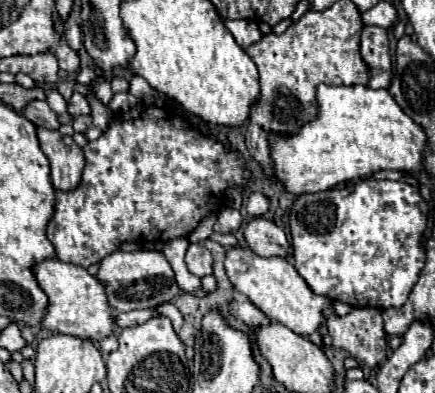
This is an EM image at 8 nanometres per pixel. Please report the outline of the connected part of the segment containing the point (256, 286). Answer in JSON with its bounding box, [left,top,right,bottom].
[224,246,350,336]

